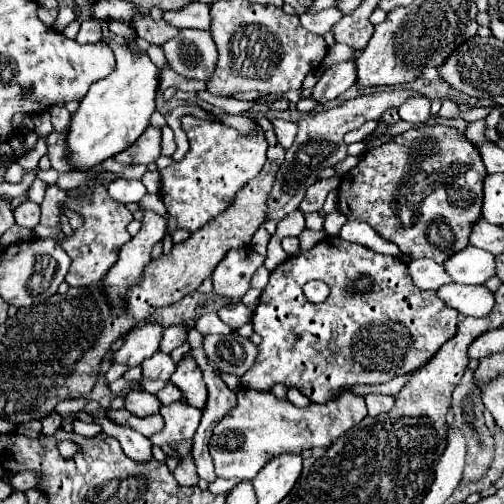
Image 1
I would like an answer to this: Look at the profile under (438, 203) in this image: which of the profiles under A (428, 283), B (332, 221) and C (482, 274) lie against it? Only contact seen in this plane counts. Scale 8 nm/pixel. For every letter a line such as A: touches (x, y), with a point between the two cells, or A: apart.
A: touches (429, 258)
B: touches (343, 213)
C: touches (454, 253)

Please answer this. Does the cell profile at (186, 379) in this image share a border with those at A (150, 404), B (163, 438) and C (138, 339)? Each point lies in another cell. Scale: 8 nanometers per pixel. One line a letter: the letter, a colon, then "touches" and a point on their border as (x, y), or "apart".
A: apart
B: touches (194, 406)
C: apart

